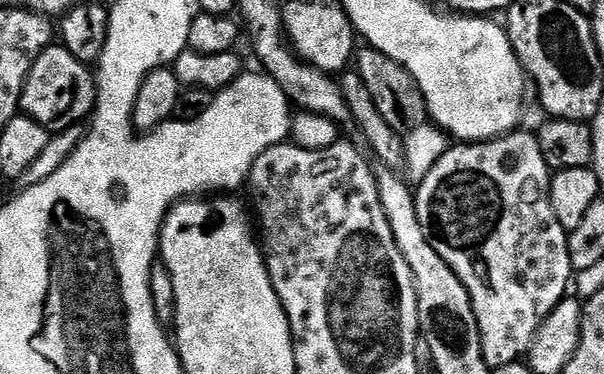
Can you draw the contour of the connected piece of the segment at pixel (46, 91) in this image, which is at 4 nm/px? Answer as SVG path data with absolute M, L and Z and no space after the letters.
M59 43L49 45L42 51L42 55L38 55L20 96L20 109L27 116L35 119L42 128L48 130L49 134L52 135L69 129L71 125L81 124L93 112L95 103L96 79L93 70L85 62L74 59L74 55L70 55L70 51L66 51L63 45Z

